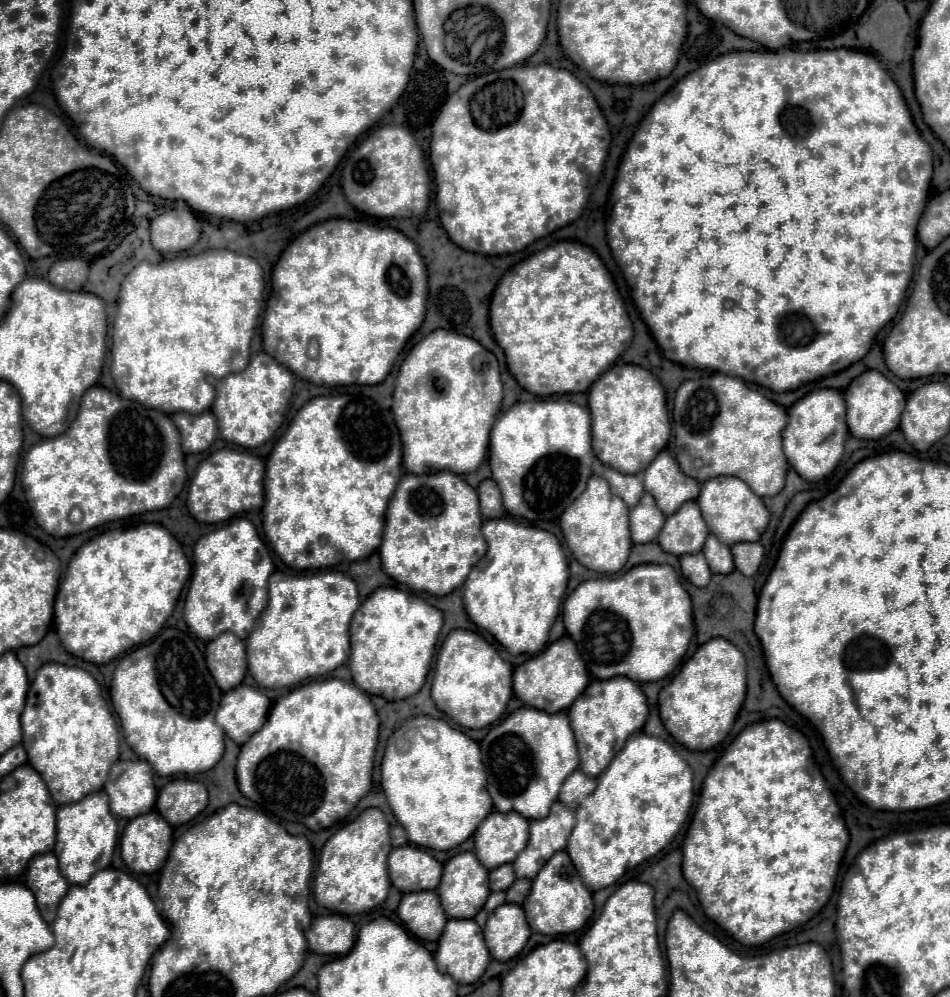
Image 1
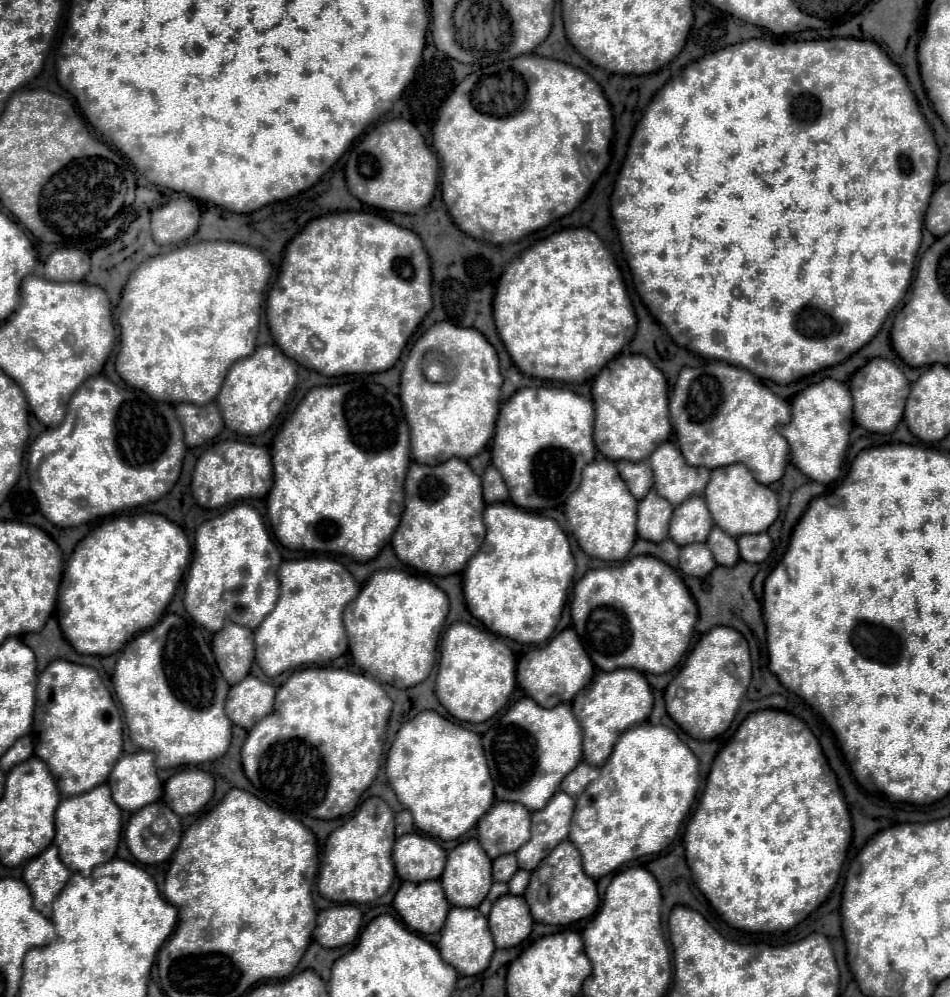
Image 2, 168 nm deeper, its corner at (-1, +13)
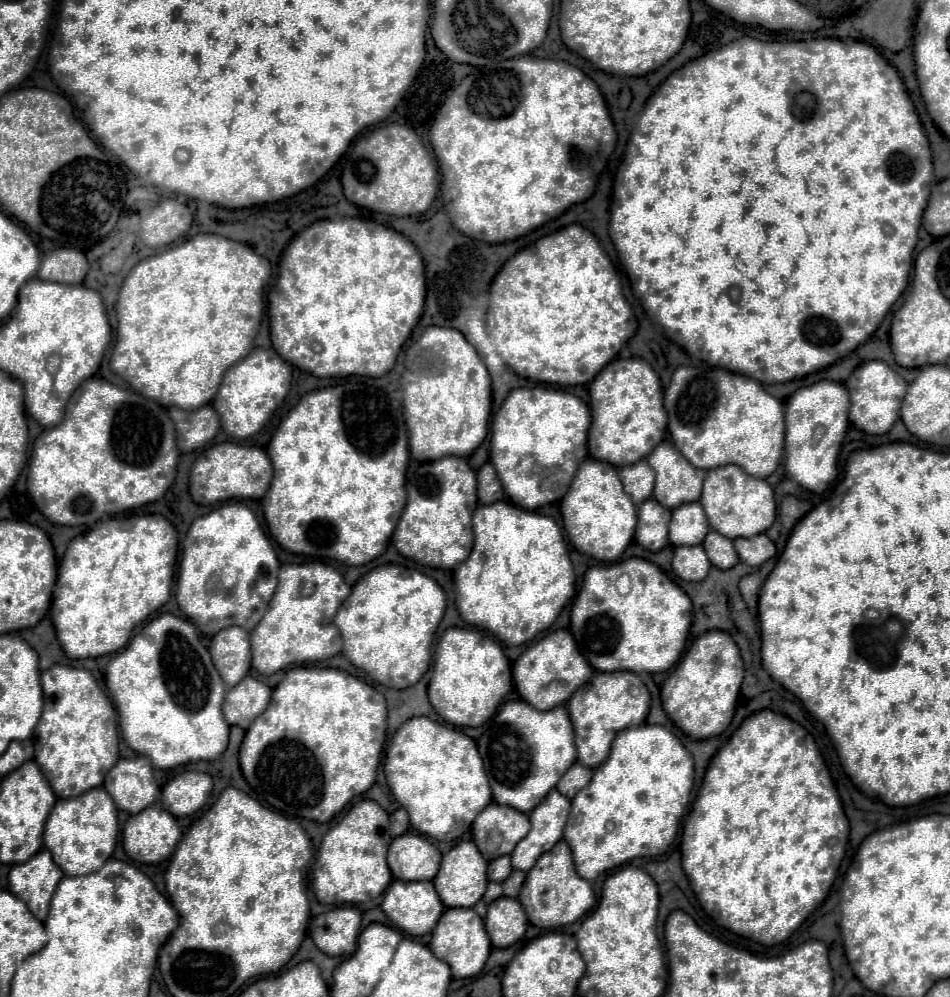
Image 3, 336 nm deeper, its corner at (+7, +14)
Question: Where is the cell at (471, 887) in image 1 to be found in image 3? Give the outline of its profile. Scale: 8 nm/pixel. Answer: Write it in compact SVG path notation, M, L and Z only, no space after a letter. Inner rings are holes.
M471 840L459 842L457 846L453 846L443 856L441 870L439 870L439 874L435 876L433 882L435 882L437 894L441 896L441 902L447 908L455 908L455 906L471 908L485 894L485 888L487 888L487 860L481 856L481 852L477 850L477 846Z

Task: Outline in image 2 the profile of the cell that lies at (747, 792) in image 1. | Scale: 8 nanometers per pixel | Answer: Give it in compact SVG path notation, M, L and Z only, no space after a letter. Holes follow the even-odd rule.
M761 709L767 713L751 713L747 715L747 719L739 725L737 733L733 735L733 739L717 753L707 783L705 783L705 791L701 795L701 801L697 805L695 815L691 817L687 829L685 829L685 857L687 857L687 865L693 873L695 885L699 891L709 899L709 903L713 905L713 909L725 917L723 921L727 921L731 927L735 929L743 929L749 933L771 933L771 931L787 931L791 927L795 927L799 921L803 921L811 911L815 911L831 893L831 889L835 887L839 873L841 873L841 865L845 861L847 850L852 840L852 821L849 809L845 802L845 797L840 785L833 777L833 771L821 751L821 745L817 743L817 737L811 733L811 729L805 725L805 722L793 714L779 709Z

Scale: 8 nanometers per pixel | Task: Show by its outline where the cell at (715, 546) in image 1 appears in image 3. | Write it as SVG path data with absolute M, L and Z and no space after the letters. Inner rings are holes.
M709 532L709 536L705 536L705 542L703 542L703 548L711 560L711 564L715 568L721 568L721 570L729 570L733 568L739 558L737 558L737 552L733 548L733 540L721 536L719 532Z

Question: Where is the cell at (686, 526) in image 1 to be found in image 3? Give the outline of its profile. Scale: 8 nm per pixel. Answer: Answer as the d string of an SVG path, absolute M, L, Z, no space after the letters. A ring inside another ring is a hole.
M699 502L681 504L681 508L673 510L673 520L669 524L669 542L673 546L697 546L707 532L709 522Z

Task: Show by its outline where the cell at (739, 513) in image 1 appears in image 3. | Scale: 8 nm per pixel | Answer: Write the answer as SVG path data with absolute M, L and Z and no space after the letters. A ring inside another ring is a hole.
M721 466L707 472L705 484L703 484L703 496L701 506L705 508L707 520L715 532L721 532L723 536L729 536L731 540L741 536L757 536L771 528L775 522L775 492L773 488L755 476L749 476L739 466Z

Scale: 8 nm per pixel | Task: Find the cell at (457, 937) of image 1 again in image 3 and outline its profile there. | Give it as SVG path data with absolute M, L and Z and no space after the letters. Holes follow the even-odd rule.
M447 908L445 916L437 922L433 930L429 948L441 960L445 960L453 972L453 978L463 979L478 976L491 954L491 940L485 932L483 918L473 908Z

